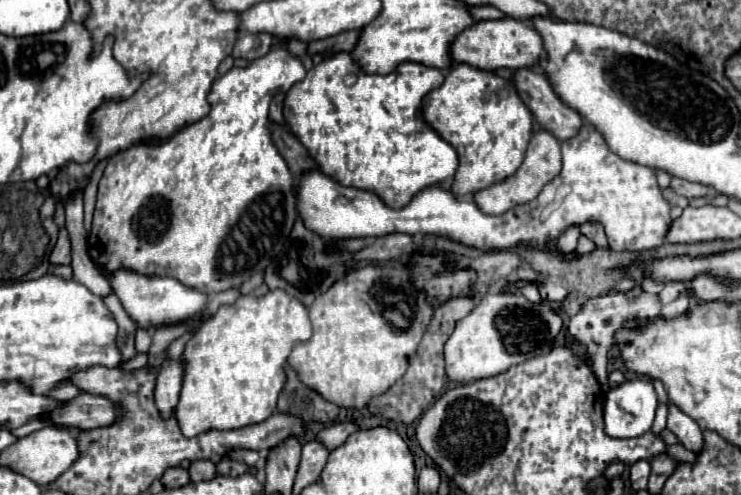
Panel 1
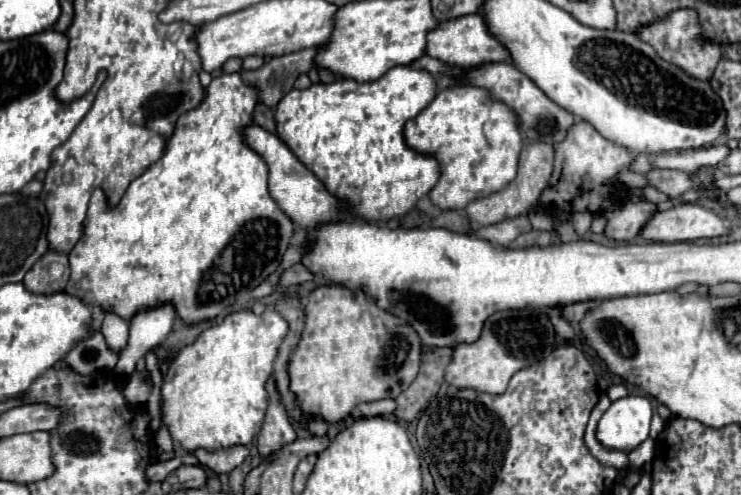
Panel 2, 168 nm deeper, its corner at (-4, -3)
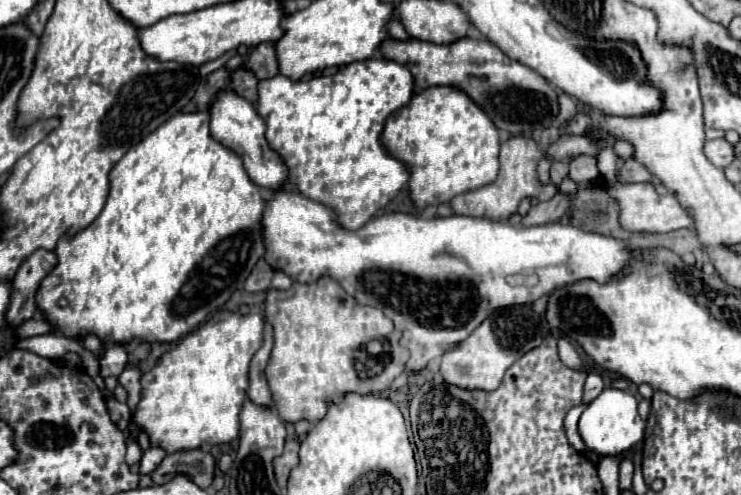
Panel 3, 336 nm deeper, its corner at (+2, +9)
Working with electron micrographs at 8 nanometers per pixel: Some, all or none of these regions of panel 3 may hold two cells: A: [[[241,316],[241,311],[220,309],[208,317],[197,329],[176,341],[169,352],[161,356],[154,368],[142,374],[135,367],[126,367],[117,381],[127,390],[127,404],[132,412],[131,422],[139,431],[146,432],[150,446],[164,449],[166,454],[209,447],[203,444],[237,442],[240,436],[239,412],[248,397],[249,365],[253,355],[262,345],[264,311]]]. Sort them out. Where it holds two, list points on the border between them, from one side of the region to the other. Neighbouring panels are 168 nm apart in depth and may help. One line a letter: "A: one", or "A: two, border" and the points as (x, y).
A: two, border (142, 374), (139, 378), (140, 396), (132, 412)

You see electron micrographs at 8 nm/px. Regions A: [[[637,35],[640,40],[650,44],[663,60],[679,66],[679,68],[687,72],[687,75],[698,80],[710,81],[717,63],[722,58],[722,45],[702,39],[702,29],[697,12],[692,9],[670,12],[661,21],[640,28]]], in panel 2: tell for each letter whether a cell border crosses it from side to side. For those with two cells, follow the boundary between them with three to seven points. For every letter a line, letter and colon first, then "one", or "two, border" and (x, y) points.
A: one

